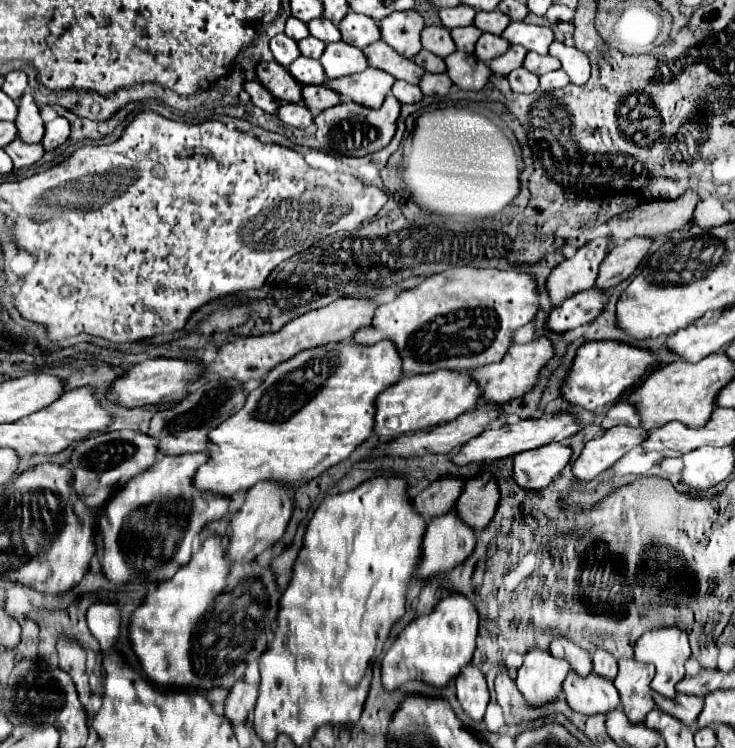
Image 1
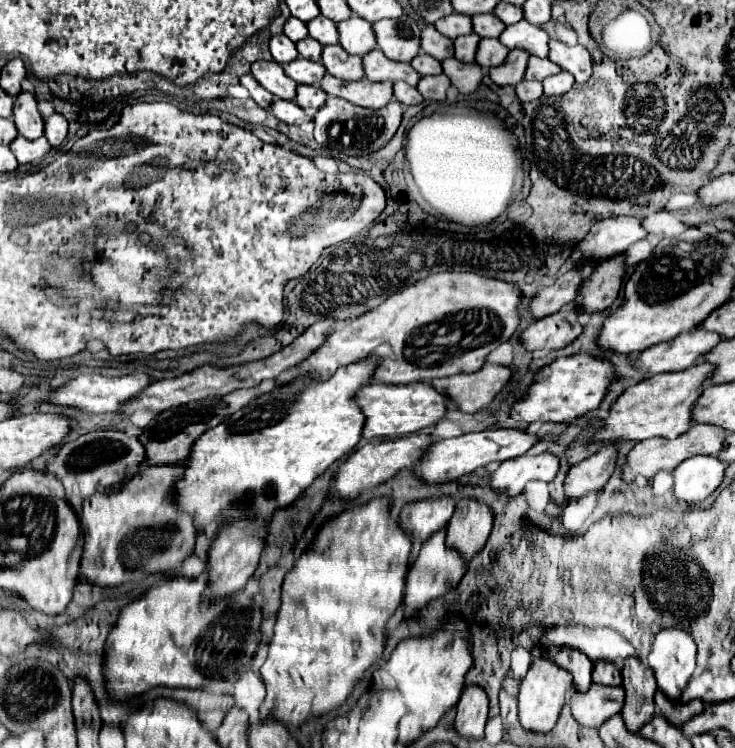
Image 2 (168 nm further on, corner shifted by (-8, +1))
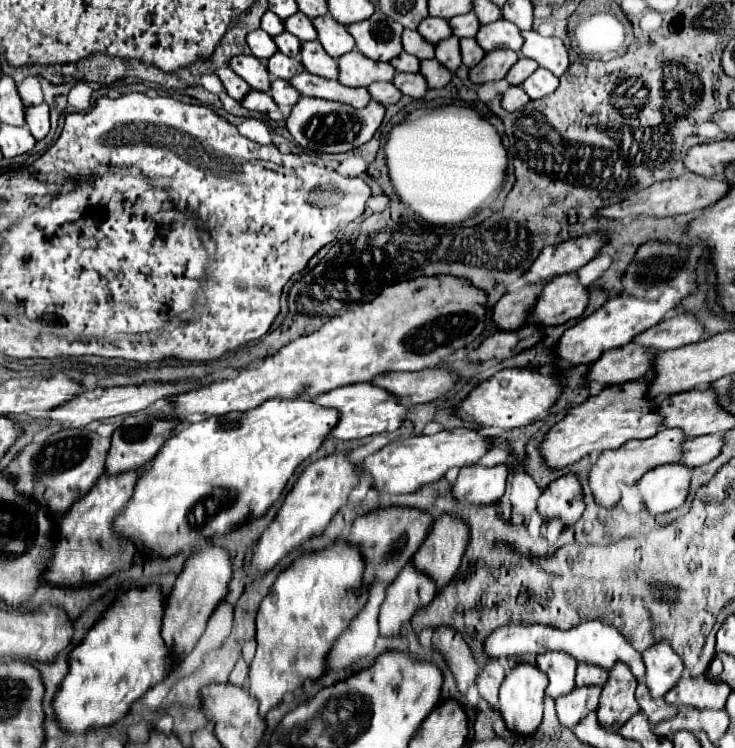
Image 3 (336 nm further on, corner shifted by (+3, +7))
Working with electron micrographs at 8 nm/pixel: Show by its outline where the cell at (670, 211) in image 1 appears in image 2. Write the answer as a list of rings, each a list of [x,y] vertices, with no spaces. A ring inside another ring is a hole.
[[[614,216],[598,220],[588,236],[576,244],[576,248],[582,252],[582,262],[600,262],[602,258],[624,254],[628,246],[646,238],[642,220],[644,218],[636,216]]]

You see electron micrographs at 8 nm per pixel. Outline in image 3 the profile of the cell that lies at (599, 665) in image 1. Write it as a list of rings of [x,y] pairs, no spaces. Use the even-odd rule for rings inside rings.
[[[579,664],[577,666],[577,686],[605,686],[607,682],[607,670],[601,670],[599,666]]]

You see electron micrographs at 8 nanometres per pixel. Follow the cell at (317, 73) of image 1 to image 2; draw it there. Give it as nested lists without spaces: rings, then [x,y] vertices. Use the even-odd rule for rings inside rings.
[[[296,58],[294,62],[284,66],[284,72],[298,84],[318,84],[324,78],[326,68],[322,62],[310,62],[304,58]]]

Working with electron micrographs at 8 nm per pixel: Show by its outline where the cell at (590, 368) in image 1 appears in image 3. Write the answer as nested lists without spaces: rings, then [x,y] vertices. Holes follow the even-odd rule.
[[[513,368],[493,374],[489,380],[473,388],[463,406],[459,408],[459,418],[479,424],[479,426],[497,426],[497,428],[519,428],[535,420],[543,420],[549,414],[549,408],[561,394],[561,382],[553,376],[541,374],[537,368]]]

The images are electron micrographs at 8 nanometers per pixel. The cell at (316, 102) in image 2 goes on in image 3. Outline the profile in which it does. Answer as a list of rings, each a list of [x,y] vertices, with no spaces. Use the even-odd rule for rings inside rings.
[[[271,78],[271,98],[279,104],[279,106],[293,106],[301,94],[297,94],[297,90],[293,90],[293,86],[289,86],[289,82],[281,82],[279,78]]]

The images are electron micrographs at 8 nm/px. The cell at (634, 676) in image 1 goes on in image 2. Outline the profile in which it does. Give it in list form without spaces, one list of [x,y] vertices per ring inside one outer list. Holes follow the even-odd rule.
[[[626,658],[622,666],[622,688],[626,690],[624,722],[630,732],[638,732],[656,714],[654,694],[658,686],[654,672],[638,658]]]

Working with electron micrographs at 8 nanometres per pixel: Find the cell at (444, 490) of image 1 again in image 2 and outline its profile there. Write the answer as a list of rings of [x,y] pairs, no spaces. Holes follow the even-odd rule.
[[[438,496],[426,498],[418,502],[410,502],[402,508],[398,524],[400,528],[412,536],[412,540],[424,542],[436,530],[446,526],[454,514],[456,498],[454,496]]]

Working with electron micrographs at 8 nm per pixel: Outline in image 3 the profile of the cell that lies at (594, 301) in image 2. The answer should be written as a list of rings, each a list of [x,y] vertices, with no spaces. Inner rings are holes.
[[[575,274],[551,278],[529,310],[527,324],[559,326],[571,318],[579,318],[589,302],[587,290]]]

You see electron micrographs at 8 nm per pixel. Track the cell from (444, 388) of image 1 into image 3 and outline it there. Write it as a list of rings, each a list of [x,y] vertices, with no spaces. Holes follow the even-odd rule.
[[[371,382],[335,388],[327,394],[313,398],[313,402],[319,406],[325,406],[325,408],[335,408],[339,412],[339,422],[329,432],[329,436],[333,436],[337,440],[361,440],[361,438],[381,434],[381,432],[395,432],[409,412],[409,408],[401,406],[399,398],[393,398],[393,394],[373,386]]]

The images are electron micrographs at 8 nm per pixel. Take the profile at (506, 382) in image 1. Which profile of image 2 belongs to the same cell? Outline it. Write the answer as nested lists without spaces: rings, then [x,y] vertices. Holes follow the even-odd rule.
[[[486,364],[482,370],[472,374],[456,374],[450,378],[432,380],[438,392],[448,394],[458,410],[476,414],[482,412],[514,376],[514,368],[502,364]]]

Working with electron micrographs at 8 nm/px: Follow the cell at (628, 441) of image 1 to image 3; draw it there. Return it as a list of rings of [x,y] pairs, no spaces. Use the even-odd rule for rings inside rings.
[[[573,474],[561,476],[555,480],[539,498],[537,512],[543,520],[555,520],[559,518],[565,528],[573,526],[585,510],[583,504],[583,490],[579,480]]]

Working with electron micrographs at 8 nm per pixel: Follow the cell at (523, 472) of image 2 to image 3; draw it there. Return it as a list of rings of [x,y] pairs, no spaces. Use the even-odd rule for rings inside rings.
[[[465,466],[453,482],[453,498],[461,504],[495,504],[505,492],[507,466]]]

